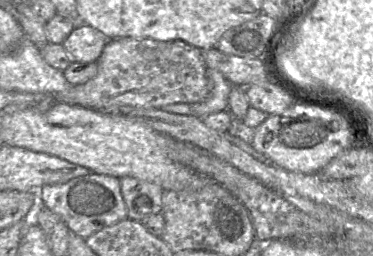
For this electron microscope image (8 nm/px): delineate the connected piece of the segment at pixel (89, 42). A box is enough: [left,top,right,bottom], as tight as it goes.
[62,23,108,62]

